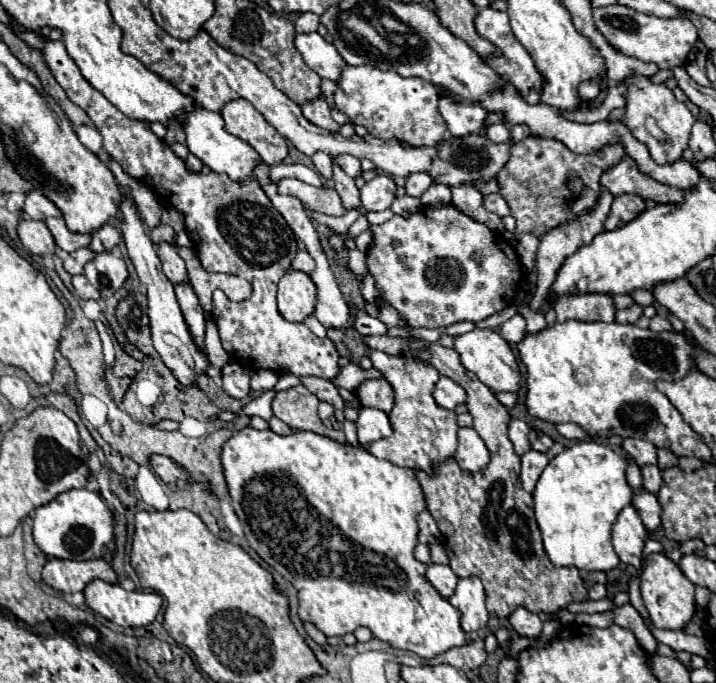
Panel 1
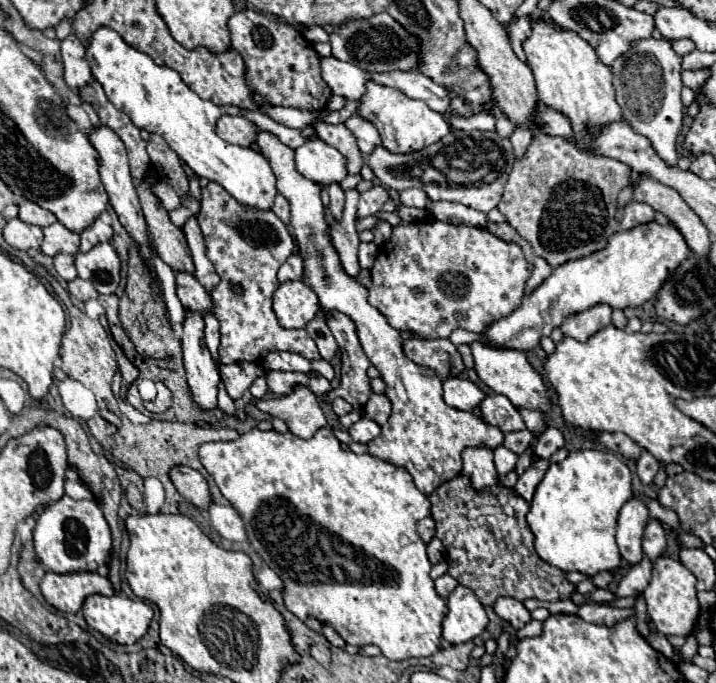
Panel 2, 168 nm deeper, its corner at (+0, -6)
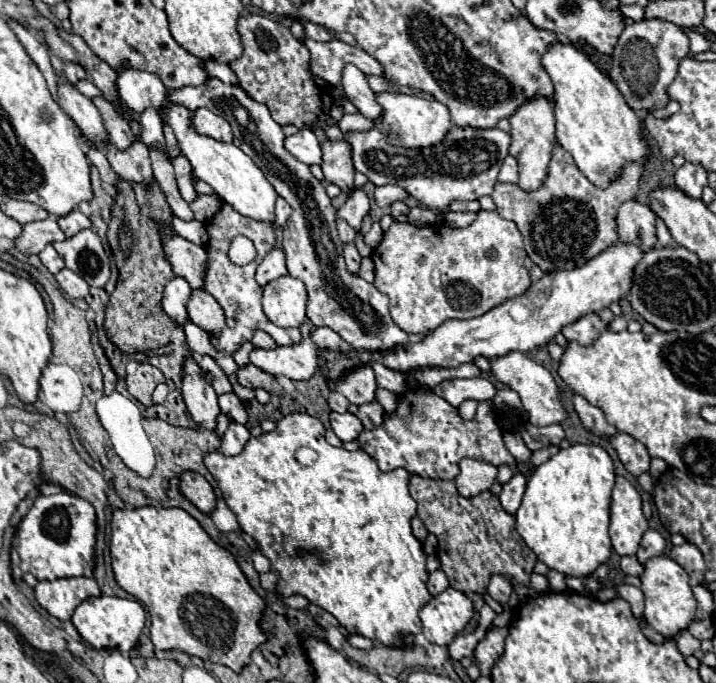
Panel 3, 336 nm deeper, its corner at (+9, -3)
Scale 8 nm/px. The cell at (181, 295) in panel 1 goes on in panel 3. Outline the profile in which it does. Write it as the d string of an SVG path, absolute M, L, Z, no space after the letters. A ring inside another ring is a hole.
M185 358L183 362L183 400L193 420L209 430L215 430L215 418L221 412L217 404L217 394L213 386L207 382L201 366L193 358Z

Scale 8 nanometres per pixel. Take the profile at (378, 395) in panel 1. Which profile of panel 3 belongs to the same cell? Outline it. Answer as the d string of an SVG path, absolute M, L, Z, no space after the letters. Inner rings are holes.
M367 402L367 404L359 406L357 418L361 420L363 428L377 428L383 420L383 414L385 414L385 410L379 402Z

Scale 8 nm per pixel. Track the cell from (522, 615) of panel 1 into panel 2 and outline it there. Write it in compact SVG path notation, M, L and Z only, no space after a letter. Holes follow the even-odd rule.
M498 597L498 601L494 603L494 611L508 623L514 625L514 629L524 627L530 621L530 611L516 599L510 597Z

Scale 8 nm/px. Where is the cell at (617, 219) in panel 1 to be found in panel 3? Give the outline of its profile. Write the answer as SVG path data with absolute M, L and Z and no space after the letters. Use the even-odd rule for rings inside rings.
M629 200L621 204L617 212L619 238L623 242L639 242L643 248L653 248L655 238L655 214L647 204Z

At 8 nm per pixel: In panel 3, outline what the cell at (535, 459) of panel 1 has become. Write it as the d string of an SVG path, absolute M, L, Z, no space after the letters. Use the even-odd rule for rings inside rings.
M515 474L503 486L503 492L499 494L499 500L501 500L501 504L507 512L511 512L511 514L517 512L517 508L521 504L521 498L523 498L523 492L525 492L525 484L527 484L527 478L523 474Z

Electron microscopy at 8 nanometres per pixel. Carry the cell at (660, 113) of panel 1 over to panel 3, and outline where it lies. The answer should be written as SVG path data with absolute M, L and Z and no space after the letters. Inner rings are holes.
M641 20L625 26L619 42L611 54L609 78L619 88L623 100L633 112L653 112L657 108L665 108L669 104L667 86L673 82L677 74L677 66L683 56L689 56L689 40L683 30L667 20ZM631 56L649 58L649 64L637 64L641 68L633 68L631 72Z

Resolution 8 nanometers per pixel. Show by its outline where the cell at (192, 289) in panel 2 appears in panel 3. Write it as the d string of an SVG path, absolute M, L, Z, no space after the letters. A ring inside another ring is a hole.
M203 288L191 292L187 300L187 314L193 324L197 324L209 334L221 332L221 328L225 328L225 316L219 302Z

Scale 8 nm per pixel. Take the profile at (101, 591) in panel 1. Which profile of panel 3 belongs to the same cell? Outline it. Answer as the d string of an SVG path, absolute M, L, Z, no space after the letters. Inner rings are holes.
M99 596L99 598L83 600L75 608L71 622L75 624L81 638L87 640L93 648L97 648L97 650L117 648L121 652L127 652L135 646L135 642L145 626L145 610L137 600L117 598L117 596Z

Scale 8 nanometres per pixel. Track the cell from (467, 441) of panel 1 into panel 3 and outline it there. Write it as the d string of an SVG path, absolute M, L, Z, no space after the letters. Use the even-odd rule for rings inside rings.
M463 458L459 462L459 476L455 478L457 490L461 496L477 496L483 490L489 490L491 484L497 480L497 466L477 460L477 458Z

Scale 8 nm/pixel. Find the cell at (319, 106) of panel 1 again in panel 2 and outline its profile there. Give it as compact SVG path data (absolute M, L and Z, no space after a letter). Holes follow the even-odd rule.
M316 123L316 127L314 127L314 129L316 129L318 137L320 137L324 143L332 145L334 149L338 149L338 151L346 157L346 169L348 169L348 173L350 173L350 175L360 173L364 157L362 157L362 153L360 153L360 149L358 149L358 145L356 145L354 135L352 135L344 125Z

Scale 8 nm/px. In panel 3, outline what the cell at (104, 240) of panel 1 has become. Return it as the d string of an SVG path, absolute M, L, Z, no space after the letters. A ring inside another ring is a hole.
M75 208L71 214L59 218L59 226L61 226L61 230L65 232L65 236L71 238L71 236L75 236L75 234L81 232L81 230L91 228L91 220L89 220L79 208Z

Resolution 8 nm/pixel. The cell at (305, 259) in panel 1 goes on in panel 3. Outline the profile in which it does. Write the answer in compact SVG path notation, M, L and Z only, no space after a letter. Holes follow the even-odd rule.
M275 248L275 250L271 250L271 252L265 256L265 260L259 264L257 274L255 274L255 280L257 280L261 286L265 286L265 284L269 284L271 280L275 280L275 278L279 278L279 276L285 276L285 274L287 274L285 252L279 250L279 248Z

